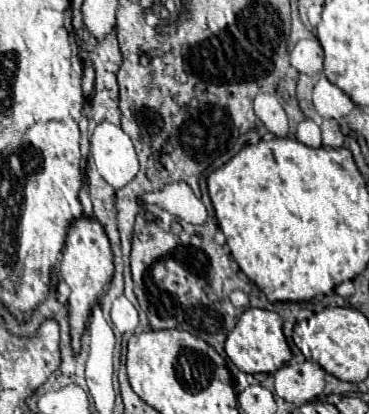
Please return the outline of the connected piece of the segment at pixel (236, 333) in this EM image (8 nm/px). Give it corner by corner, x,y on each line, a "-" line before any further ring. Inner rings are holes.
247,308
239,316
237,326
227,336
225,352
231,358
231,362
247,374
255,374
255,372
273,374
275,370
279,370
279,366
283,366
291,360
289,346
283,336
283,330
281,330
281,316
275,312
269,312
269,310
261,310
261,308

